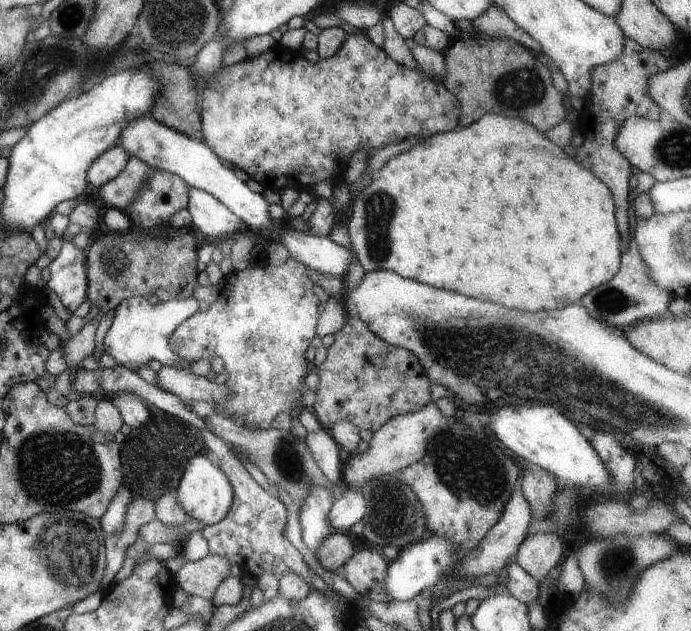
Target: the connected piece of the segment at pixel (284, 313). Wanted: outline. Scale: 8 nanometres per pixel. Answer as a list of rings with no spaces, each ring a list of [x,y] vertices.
[[[286,258],[278,265],[262,263],[261,260],[257,262],[255,266],[249,265],[239,272],[232,271],[225,275],[219,298],[211,302],[206,310],[198,309],[187,320],[183,320],[169,336],[168,345],[173,354],[187,362],[219,356],[223,361],[224,373],[227,374],[223,384],[229,396],[221,404],[212,404],[214,412],[228,414],[228,419],[236,419],[241,424],[254,424],[257,430],[265,430],[279,412],[290,413],[306,390],[304,377],[307,361],[303,354],[316,334],[317,307],[320,303],[311,289],[313,284],[305,266],[297,260]]]

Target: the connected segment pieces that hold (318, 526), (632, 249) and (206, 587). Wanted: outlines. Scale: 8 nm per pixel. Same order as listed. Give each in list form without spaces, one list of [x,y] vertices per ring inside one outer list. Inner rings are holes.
[[[313,484],[303,498],[298,509],[298,523],[301,529],[301,540],[309,550],[317,550],[327,534],[334,530],[329,528],[327,512],[331,510],[333,497],[328,487],[321,484]]]
[[[629,198],[627,207],[627,216],[629,216],[629,244],[628,249],[620,256],[618,271],[611,280],[596,286],[586,292],[579,300],[579,304],[587,310],[587,314],[599,322],[605,322],[609,326],[615,326],[617,329],[625,330],[631,323],[649,319],[650,317],[662,316],[666,314],[667,303],[670,301],[667,292],[659,290],[651,278],[649,278],[649,268],[641,260],[633,232],[635,229],[635,214],[633,211],[633,198]]]
[[[207,553],[204,558],[186,561],[176,572],[178,588],[191,596],[212,600],[213,593],[221,580],[229,575],[231,562],[227,558]]]

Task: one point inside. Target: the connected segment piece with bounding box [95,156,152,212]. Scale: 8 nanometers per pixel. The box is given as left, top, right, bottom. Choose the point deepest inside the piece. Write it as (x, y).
(118, 193)

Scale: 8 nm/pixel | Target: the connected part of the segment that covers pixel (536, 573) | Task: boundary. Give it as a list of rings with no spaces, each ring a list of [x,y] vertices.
[[[533,532],[524,536],[517,547],[513,562],[540,582],[556,569],[562,557],[563,546],[556,534]]]

